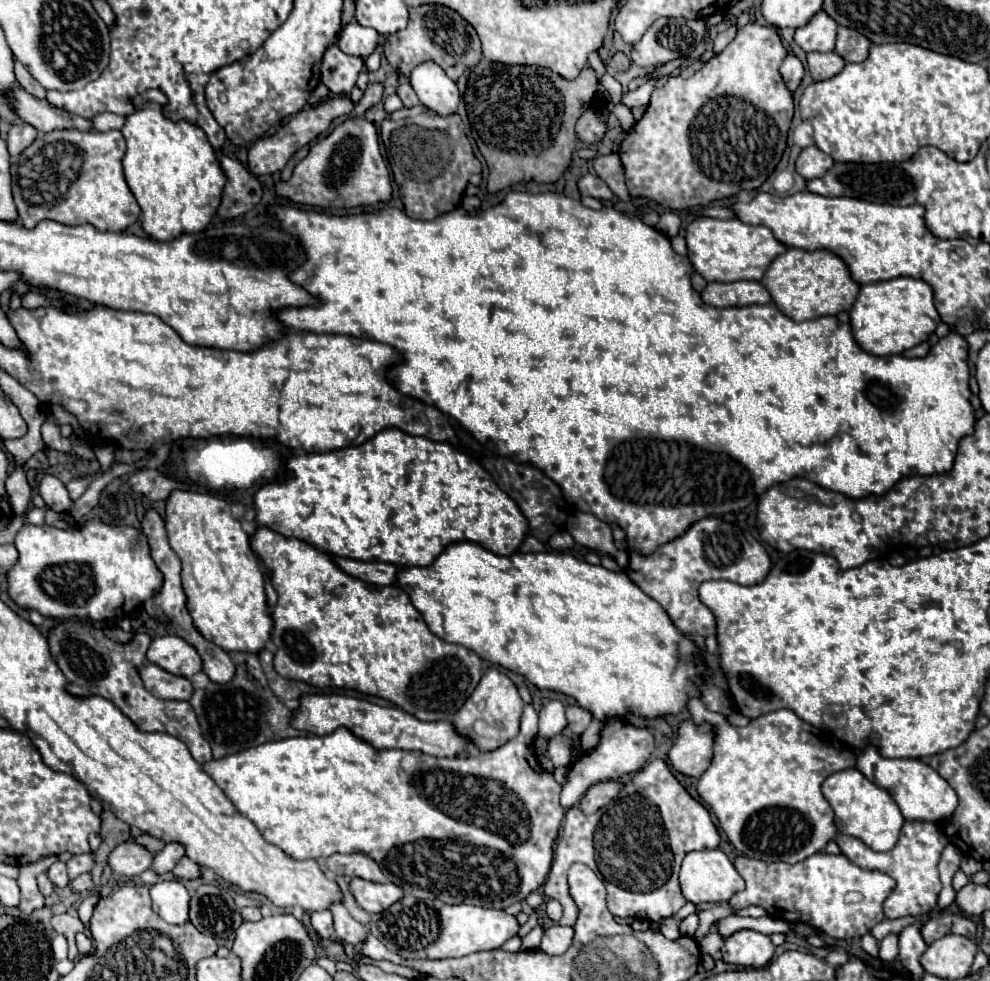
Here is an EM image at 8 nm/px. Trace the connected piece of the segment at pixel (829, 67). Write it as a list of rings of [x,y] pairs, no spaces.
[[[809,52],[807,54],[807,66],[809,66],[809,72],[811,72],[811,78],[817,82],[817,80],[827,80],[835,74],[839,74],[845,66],[843,58],[835,52]]]

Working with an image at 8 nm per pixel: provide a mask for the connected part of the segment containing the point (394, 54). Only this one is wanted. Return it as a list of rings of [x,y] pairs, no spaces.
[[[425,4],[411,8],[407,28],[389,34],[383,48],[385,58],[401,76],[409,76],[417,64],[431,60],[439,64],[451,80],[457,80],[467,68],[473,68],[481,60],[481,46],[473,26],[463,20],[455,10],[441,4]]]

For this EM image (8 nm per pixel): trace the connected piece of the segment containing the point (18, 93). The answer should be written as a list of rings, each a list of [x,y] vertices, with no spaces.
[[[13,86],[9,98],[11,98],[11,110],[23,122],[35,126],[39,132],[53,132],[53,130],[65,130],[65,128],[91,130],[91,122],[87,118],[55,108],[47,100],[39,100],[29,92],[23,92],[23,88]]]

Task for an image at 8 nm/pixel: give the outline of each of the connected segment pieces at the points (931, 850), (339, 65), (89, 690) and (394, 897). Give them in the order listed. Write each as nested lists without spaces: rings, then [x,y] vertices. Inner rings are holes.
[[[905,822],[905,826],[901,828],[901,834],[899,834],[899,842],[889,852],[873,852],[861,840],[857,840],[853,836],[845,836],[845,834],[839,834],[835,838],[835,842],[839,844],[841,852],[851,862],[855,862],[859,868],[879,870],[879,872],[885,872],[891,878],[895,878],[897,886],[893,888],[893,892],[887,896],[887,900],[883,904],[883,912],[887,918],[921,916],[921,914],[927,914],[935,906],[937,896],[941,892],[937,864],[939,864],[943,848],[947,844],[947,836],[943,834],[943,830],[939,826],[929,824],[929,822]]]
[[[331,46],[321,64],[321,82],[337,96],[349,94],[357,82],[357,74],[363,68],[363,58],[343,54],[337,46]]]
[[[63,620],[49,632],[49,646],[55,662],[63,670],[63,674],[69,680],[69,692],[77,696],[103,696],[111,700],[125,716],[129,716],[139,730],[143,732],[167,732],[181,742],[187,744],[191,756],[205,764],[207,760],[213,760],[211,748],[207,740],[203,738],[195,712],[189,702],[181,700],[161,700],[145,690],[141,678],[139,678],[139,666],[147,664],[147,648],[151,644],[151,638],[147,634],[135,634],[131,642],[117,644],[105,634],[95,628],[91,622],[85,620]]]
[[[353,878],[351,880],[351,892],[353,892],[357,904],[369,914],[383,912],[391,904],[395,904],[403,898],[403,890],[399,886],[395,886],[391,882],[387,882],[387,884],[367,882],[363,878]]]

